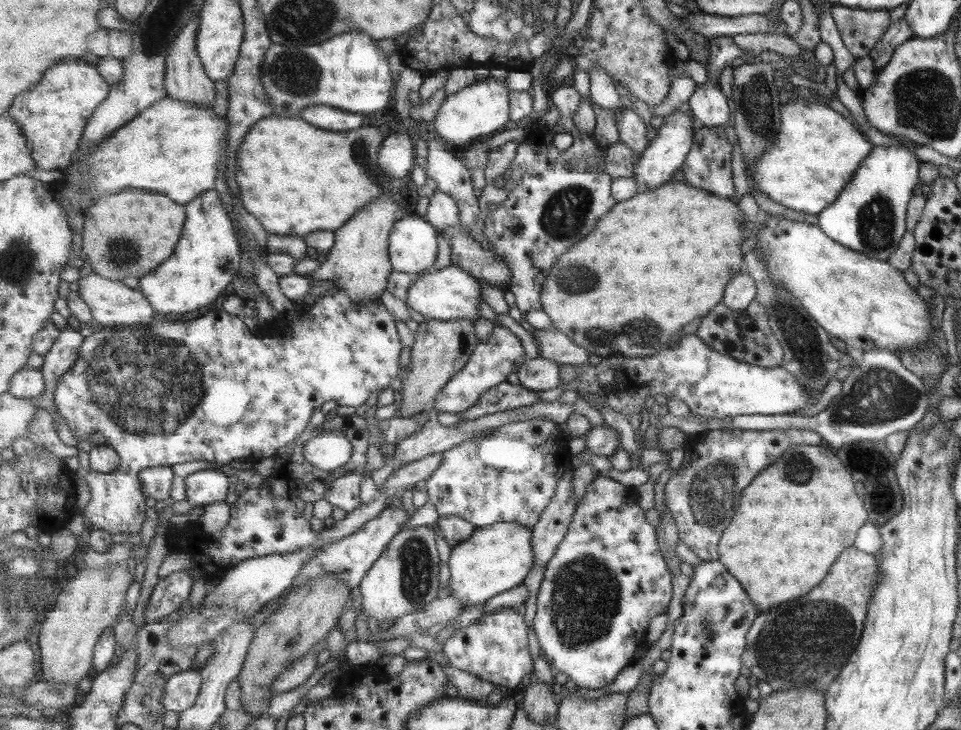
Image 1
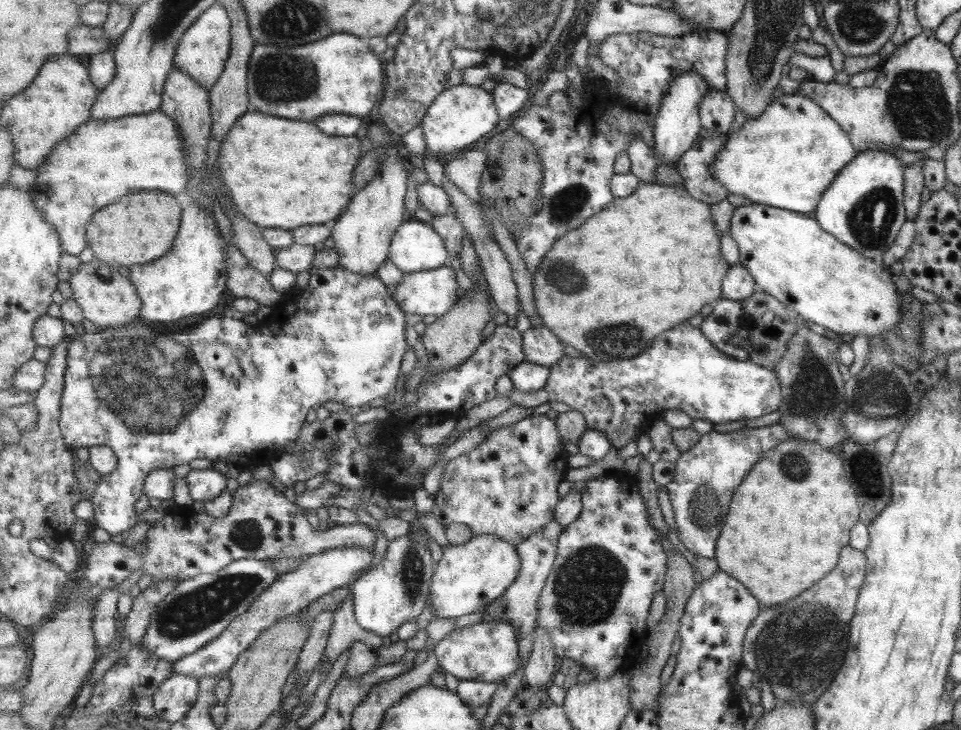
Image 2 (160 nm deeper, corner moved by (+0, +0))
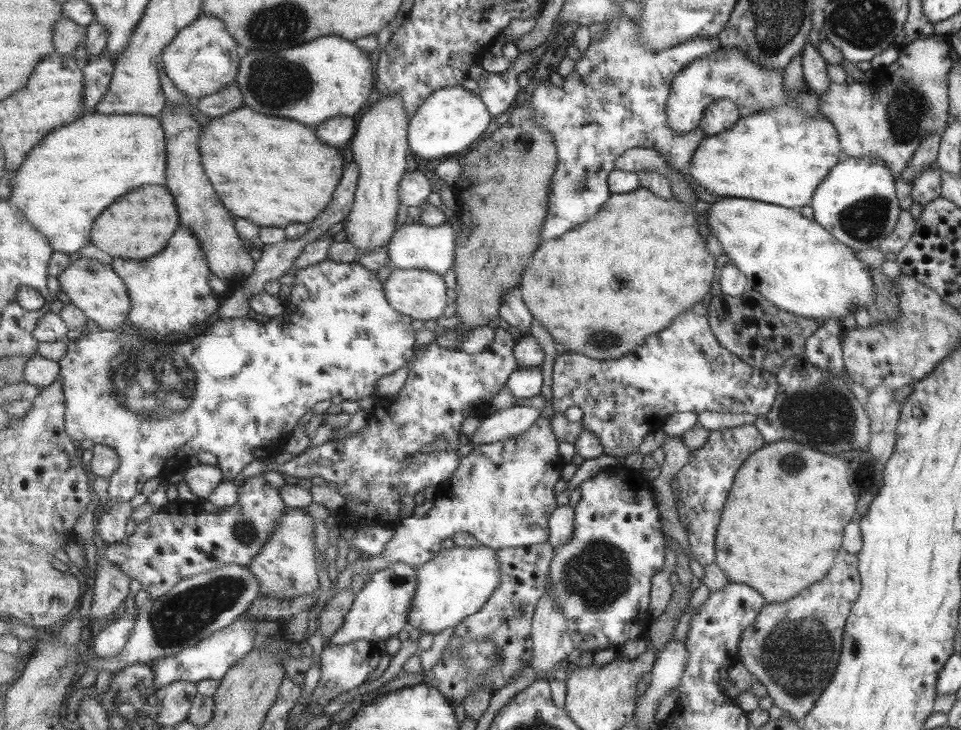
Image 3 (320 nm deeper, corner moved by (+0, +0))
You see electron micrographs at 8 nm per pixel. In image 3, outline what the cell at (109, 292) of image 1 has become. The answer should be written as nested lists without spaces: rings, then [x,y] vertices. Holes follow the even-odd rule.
[[[80,257],[73,261],[58,276],[61,290],[68,295],[70,302],[78,306],[95,323],[100,330],[113,331],[129,321],[132,298],[128,286],[112,265],[102,264],[95,259]]]

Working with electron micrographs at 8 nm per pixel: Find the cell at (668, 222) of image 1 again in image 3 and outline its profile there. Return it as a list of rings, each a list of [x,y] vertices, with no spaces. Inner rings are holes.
[[[639,188],[627,194],[611,193],[609,200],[603,205],[603,208],[595,215],[595,220],[587,222],[585,226],[579,226],[577,230],[557,238],[557,240],[545,240],[540,248],[534,254],[532,262],[524,272],[524,280],[521,282],[521,288],[517,288],[522,299],[528,304],[529,310],[533,313],[535,319],[553,335],[557,343],[563,345],[568,352],[588,355],[589,358],[601,360],[613,360],[623,358],[626,354],[632,353],[640,346],[643,346],[645,338],[669,328],[673,320],[686,310],[692,309],[693,305],[701,302],[713,282],[715,282],[715,272],[717,272],[717,258],[707,252],[706,238],[701,237],[701,232],[695,223],[695,216],[701,212],[689,207],[685,203],[672,198],[667,200],[657,196],[648,188]]]

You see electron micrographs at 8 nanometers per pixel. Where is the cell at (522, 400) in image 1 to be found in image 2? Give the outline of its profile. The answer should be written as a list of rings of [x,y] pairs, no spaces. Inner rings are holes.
[[[683,322],[661,334],[661,338],[657,338],[647,352],[643,351],[635,358],[603,362],[585,356],[573,358],[565,355],[550,367],[551,378],[546,388],[535,392],[521,392],[513,388],[505,397],[509,397],[514,404],[531,409],[547,402],[563,402],[585,415],[589,429],[604,432],[614,448],[625,448],[638,438],[640,432],[646,432],[655,420],[661,419],[661,412],[668,410],[684,410],[694,419],[711,422],[715,428],[739,426],[746,418],[751,420],[776,411],[781,400],[776,372],[719,350],[700,326]]]

